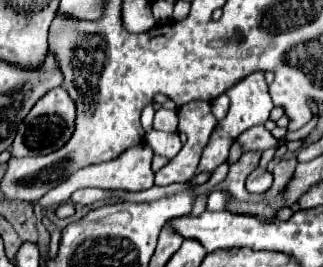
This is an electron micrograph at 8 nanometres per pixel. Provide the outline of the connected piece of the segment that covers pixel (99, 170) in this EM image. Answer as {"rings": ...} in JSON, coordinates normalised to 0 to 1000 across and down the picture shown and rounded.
{"rings":[[[421,543],[421,551],[402,551],[396,566],[384,566],[365,596],[347,596],[347,603],[328,603],[328,610],[310,610],[310,618],[279,618],[279,625],[260,625],[235,648],[223,648],[204,678],[192,678],[180,700],[155,708],[130,745],[111,753],[111,768],[149,783],[149,775],[173,775],[186,760],[204,760],[217,745],[217,730],[235,715],[235,708],[254,708],[254,700],[310,700],[310,708],[390,708],[390,715],[446,715],[446,708],[464,708],[477,693],[477,640],[464,625],[471,610],[471,588],[477,573],[446,558],[440,566],[440,543]]]}

